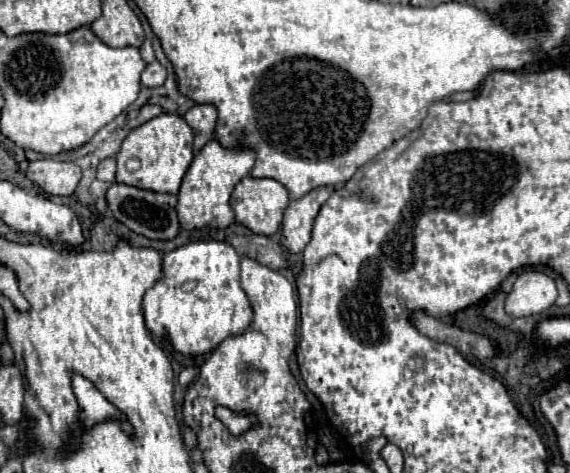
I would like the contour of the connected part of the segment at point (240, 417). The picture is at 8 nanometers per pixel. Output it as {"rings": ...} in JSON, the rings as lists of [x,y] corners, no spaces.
{"rings":[[[222,405],[216,407],[216,419],[220,419],[234,437],[244,435],[246,431],[258,425],[258,417],[252,411],[230,411]]]}

